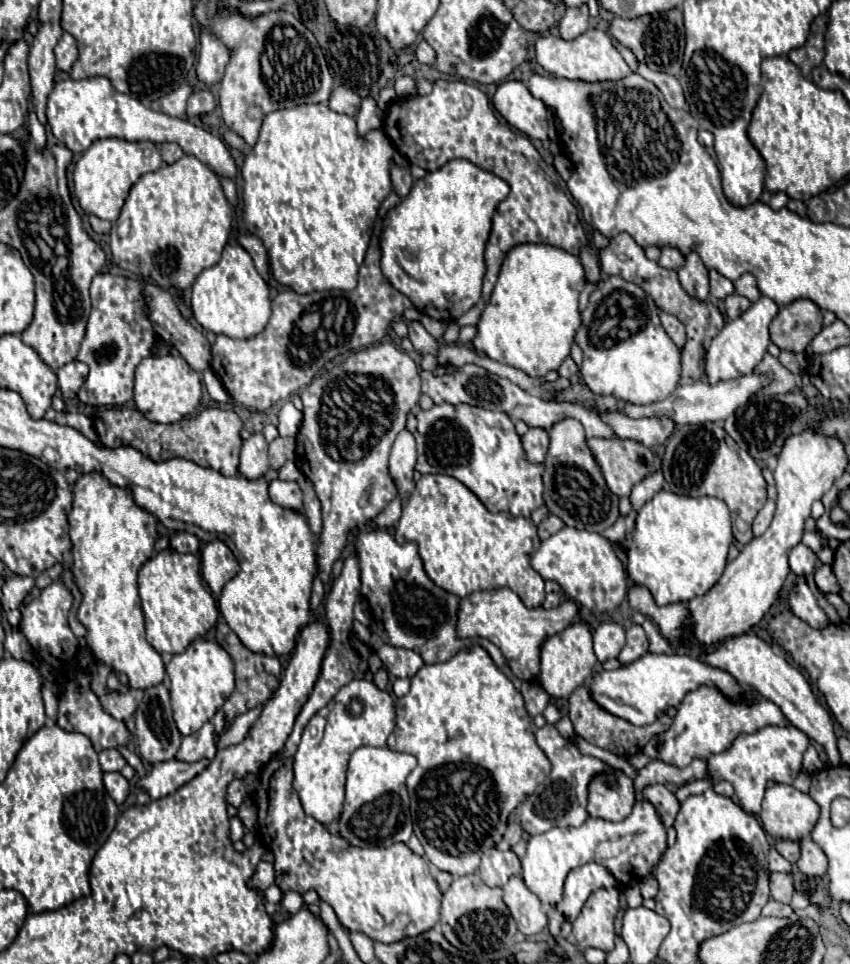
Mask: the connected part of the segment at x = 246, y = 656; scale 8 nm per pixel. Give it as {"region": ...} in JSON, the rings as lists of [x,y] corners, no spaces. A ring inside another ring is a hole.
{"region":[[[220,620],[218,626],[216,626],[216,640],[230,654],[230,658],[232,658],[232,662],[236,666],[236,688],[222,706],[222,710],[226,712],[226,718],[232,720],[232,718],[236,718],[236,716],[240,716],[240,714],[244,714],[244,712],[248,712],[252,708],[262,706],[268,700],[268,696],[272,696],[272,692],[278,688],[278,676],[274,672],[266,670],[266,662],[270,662],[270,658],[250,652],[240,642],[240,638],[228,628],[228,624],[224,624],[224,620]]]}

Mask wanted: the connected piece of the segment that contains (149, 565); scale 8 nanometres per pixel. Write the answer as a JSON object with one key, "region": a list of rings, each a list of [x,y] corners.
{"region":[[[170,548],[158,552],[140,568],[138,588],[146,620],[146,638],[160,654],[184,652],[184,648],[188,648],[194,638],[204,636],[216,624],[216,600],[204,588],[200,576],[200,560],[194,554],[172,552]]]}

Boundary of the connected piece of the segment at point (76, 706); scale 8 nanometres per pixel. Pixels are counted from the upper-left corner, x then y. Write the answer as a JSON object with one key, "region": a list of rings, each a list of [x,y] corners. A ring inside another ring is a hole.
{"region":[[[74,672],[74,676],[76,678],[68,678],[66,692],[58,700],[58,726],[66,732],[78,732],[78,734],[84,734],[86,738],[90,738],[92,748],[96,752],[102,752],[108,748],[118,748],[118,746],[128,746],[130,732],[128,732],[126,724],[114,720],[112,716],[108,716],[102,710],[98,698],[90,690],[90,676],[82,674],[82,672]]]}

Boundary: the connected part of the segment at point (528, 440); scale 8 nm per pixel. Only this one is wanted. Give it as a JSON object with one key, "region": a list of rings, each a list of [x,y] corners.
{"region":[[[530,428],[522,436],[522,446],[524,446],[528,462],[542,464],[546,452],[548,452],[548,432],[542,428]]]}

